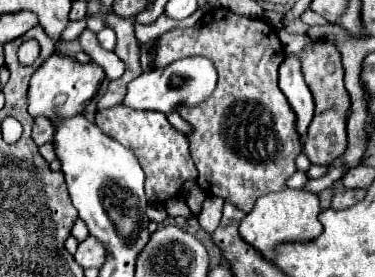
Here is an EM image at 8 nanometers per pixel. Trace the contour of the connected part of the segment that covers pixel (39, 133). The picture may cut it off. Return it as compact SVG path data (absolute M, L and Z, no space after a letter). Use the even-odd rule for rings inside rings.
M33 117L33 131L31 131L31 139L37 145L45 145L53 139L53 125L47 117Z

